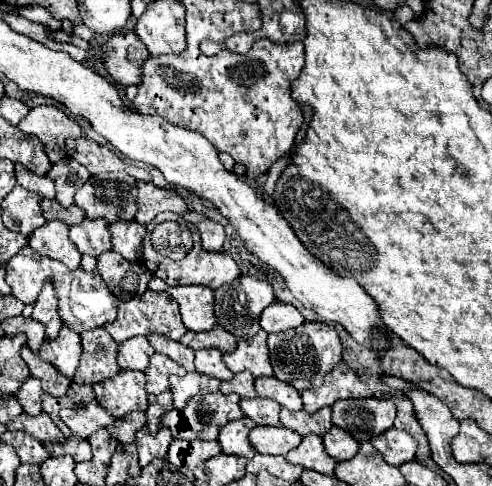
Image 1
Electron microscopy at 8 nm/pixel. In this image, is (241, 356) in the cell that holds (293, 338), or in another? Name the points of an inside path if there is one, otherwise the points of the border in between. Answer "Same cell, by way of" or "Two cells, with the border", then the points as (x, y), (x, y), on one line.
Two cells, with the border (269, 334), (267, 336), (267, 346), (269, 349), (270, 361), (273, 367), (273, 376)

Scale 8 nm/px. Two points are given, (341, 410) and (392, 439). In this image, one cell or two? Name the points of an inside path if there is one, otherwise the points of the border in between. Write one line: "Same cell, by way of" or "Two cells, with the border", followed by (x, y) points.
Two cells, with the border (369, 442), (373, 436), (380, 435), (380, 433), (384, 433), (384, 431), (387, 431), (388, 429), (390, 429), (390, 427), (393, 426)

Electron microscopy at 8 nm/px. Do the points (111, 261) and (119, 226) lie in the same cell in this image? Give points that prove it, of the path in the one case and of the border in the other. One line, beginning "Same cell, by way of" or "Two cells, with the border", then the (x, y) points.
Two cells, with the border (112, 250), (122, 255), (122, 257), (124, 259), (127, 259), (129, 262), (141, 262)

